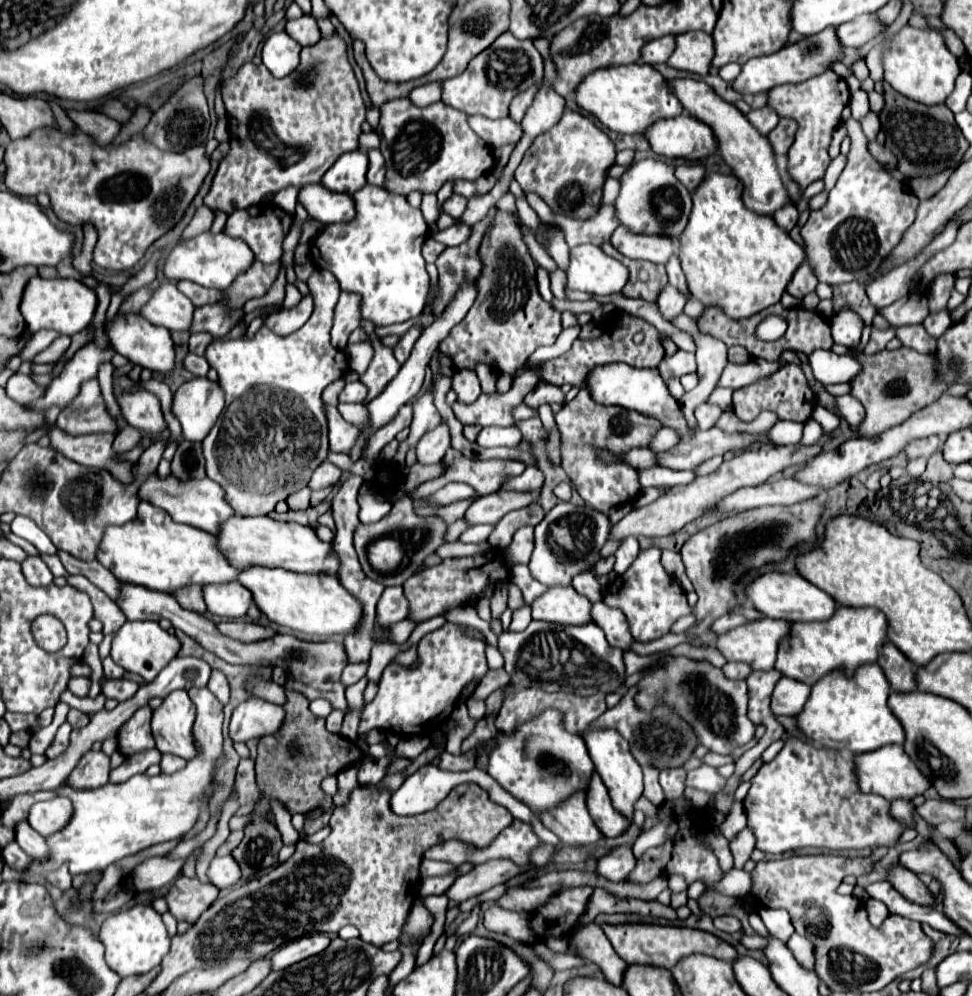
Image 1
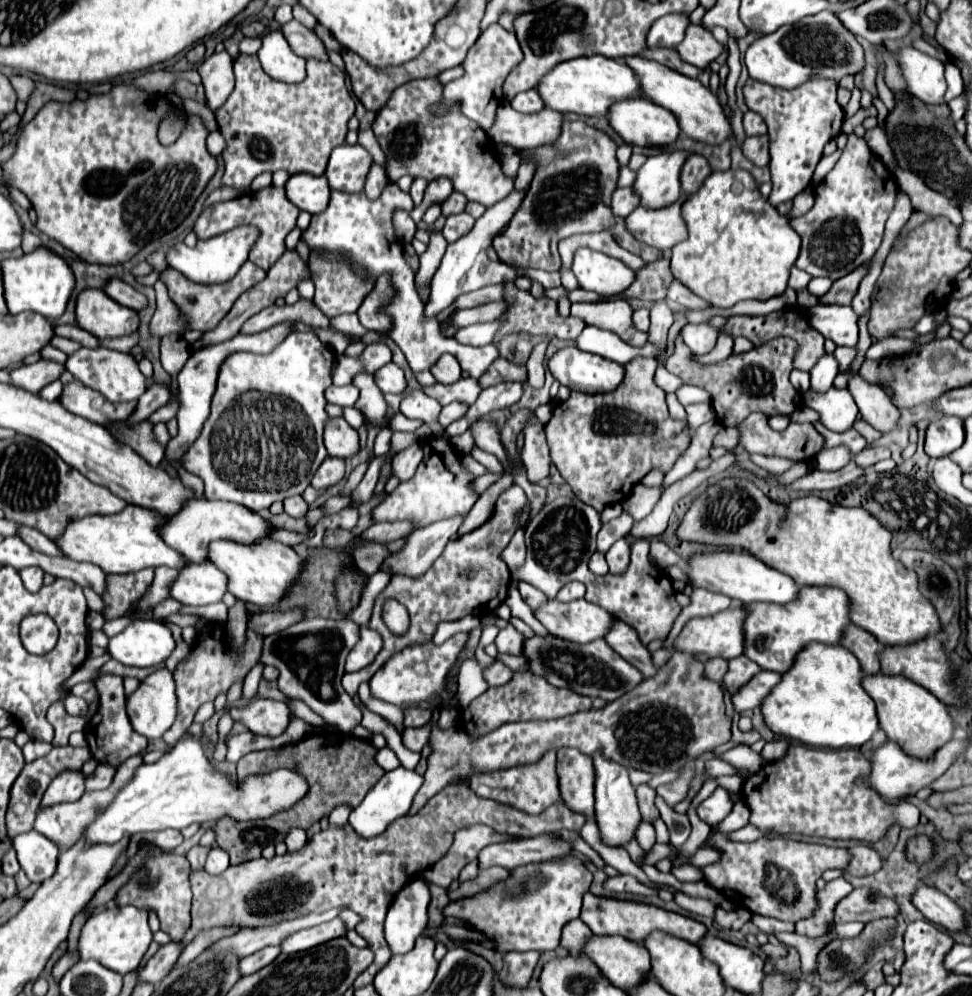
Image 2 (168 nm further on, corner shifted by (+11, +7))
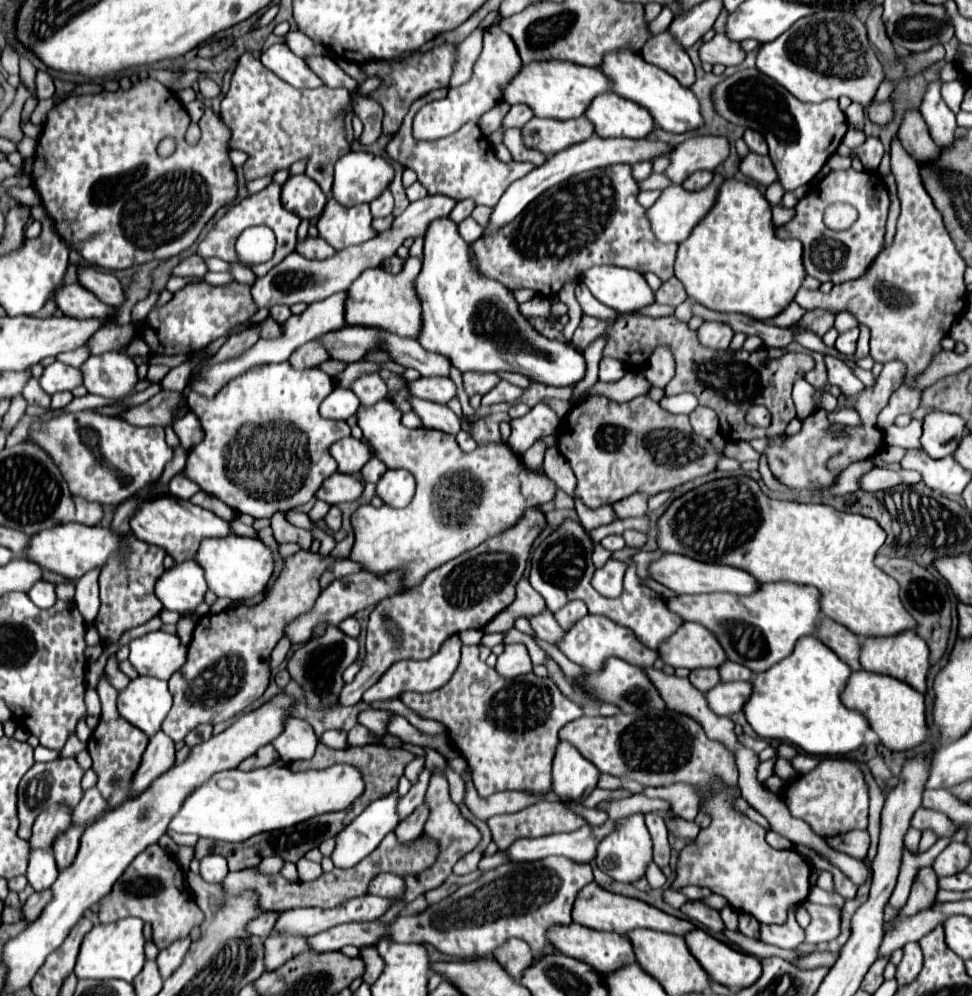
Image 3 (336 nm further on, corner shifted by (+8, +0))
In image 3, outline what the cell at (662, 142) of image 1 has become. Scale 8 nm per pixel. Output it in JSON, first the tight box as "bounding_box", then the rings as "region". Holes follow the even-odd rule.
{"bounding_box":[585,94,657,140],"region":[[[617,94],[599,96],[585,116],[593,122],[595,134],[601,138],[641,140],[657,128],[647,108],[639,108],[639,104],[629,102]]]}

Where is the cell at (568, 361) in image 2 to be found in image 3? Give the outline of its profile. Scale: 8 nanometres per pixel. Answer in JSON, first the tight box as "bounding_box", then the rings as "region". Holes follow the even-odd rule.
{"bounding_box":[415,218,585,386],"region":[[[449,218],[435,220],[427,228],[425,234],[425,260],[419,276],[415,278],[415,290],[421,300],[421,332],[417,336],[419,344],[431,352],[443,352],[443,356],[451,356],[451,364],[461,370],[477,370],[477,372],[501,372],[511,370],[519,372],[535,382],[543,382],[547,386],[575,386],[585,378],[585,358],[573,346],[557,340],[547,340],[519,314],[513,292],[503,288],[497,280],[475,276],[471,272],[469,262],[469,246],[457,232],[457,224]]]}

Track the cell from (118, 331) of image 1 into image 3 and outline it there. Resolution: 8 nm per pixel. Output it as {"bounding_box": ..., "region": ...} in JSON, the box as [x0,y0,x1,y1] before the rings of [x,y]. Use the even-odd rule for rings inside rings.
{"bounding_box":[55,284,115,320],"region":[[[71,284],[59,288],[59,292],[55,292],[55,300],[59,310],[65,316],[77,318],[77,320],[89,320],[89,318],[111,318],[115,316],[115,308],[109,308],[107,304],[103,304],[97,296],[93,296],[93,292],[89,292],[87,288],[83,288],[81,284]]]}

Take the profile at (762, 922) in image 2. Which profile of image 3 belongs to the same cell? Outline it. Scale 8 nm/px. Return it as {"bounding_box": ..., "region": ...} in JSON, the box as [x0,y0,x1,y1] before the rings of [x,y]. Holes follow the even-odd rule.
{"bounding_box":[805,902,841,942],"region":[[[805,902],[805,906],[811,912],[811,924],[805,928],[805,942],[831,942],[841,934],[841,908],[811,902]]]}

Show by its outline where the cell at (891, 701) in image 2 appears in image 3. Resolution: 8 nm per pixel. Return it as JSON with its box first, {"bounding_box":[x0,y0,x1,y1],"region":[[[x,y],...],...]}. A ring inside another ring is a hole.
{"bounding_box":[843,670,933,750],"region":[[[867,670],[853,672],[847,688],[843,690],[843,704],[847,704],[849,708],[859,708],[859,712],[863,712],[871,720],[871,728],[881,738],[881,744],[889,750],[911,750],[929,742],[933,736],[925,716],[925,696],[895,678],[871,674]]]}

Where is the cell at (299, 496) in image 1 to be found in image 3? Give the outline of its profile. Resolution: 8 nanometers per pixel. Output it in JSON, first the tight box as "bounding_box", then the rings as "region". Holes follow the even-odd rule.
{"bounding_box":[271,512,313,550],"region":[[[277,512],[271,518],[271,528],[273,528],[273,534],[275,534],[279,544],[283,544],[283,542],[297,542],[297,544],[301,544],[303,550],[309,550],[311,540],[313,540],[311,534],[307,530],[303,530],[303,528],[293,526],[287,520],[287,512]]]}

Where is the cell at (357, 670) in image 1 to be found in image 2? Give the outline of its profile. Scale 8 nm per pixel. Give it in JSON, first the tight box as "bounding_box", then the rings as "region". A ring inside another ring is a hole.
{"bounding_box":[346,627,382,671],"region":[[[360,627],[360,641],[356,643],[356,647],[350,651],[348,659],[346,659],[346,671],[360,671],[366,665],[370,665],[374,661],[374,657],[378,655],[378,651],[382,649],[382,639],[368,627]]]}

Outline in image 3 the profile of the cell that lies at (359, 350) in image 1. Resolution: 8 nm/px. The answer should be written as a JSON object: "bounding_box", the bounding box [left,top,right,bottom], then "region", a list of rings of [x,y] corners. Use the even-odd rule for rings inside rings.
{"bounding_box":[349,398,555,590],"region":[[[381,398],[373,406],[359,406],[357,424],[363,430],[363,438],[373,446],[375,456],[381,458],[387,468],[405,468],[415,476],[417,492],[411,504],[405,508],[391,508],[388,505],[376,508],[371,504],[361,506],[351,518],[355,530],[355,546],[349,558],[361,562],[369,572],[379,572],[379,576],[383,572],[389,572],[389,568],[403,568],[403,564],[407,564],[407,572],[411,572],[411,576],[407,576],[407,590],[419,584],[419,580],[423,580],[429,570],[479,546],[483,540],[503,532],[505,528],[511,528],[519,520],[519,516],[523,516],[525,508],[545,504],[555,494],[555,482],[539,472],[531,472],[521,466],[519,458],[507,444],[477,446],[475,452],[467,454],[459,448],[455,436],[451,434],[425,428],[405,428],[401,424],[401,410],[395,408],[395,404],[391,404],[391,400],[387,398]]]}

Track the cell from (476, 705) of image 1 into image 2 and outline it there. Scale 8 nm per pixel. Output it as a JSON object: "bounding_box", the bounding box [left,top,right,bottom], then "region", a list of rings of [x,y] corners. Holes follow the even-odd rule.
{"bounding_box":[454,657,488,707],"region":[[[470,657],[462,663],[458,675],[458,693],[454,697],[456,707],[466,707],[472,699],[482,695],[488,689],[488,683],[482,677],[482,667],[476,657]]]}

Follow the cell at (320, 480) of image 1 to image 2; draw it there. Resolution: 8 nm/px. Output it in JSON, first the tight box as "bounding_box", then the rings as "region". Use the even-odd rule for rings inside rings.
{"bounding_box":[312,457,346,489],"region":[[[326,457],[324,463],[320,465],[320,469],[316,471],[314,479],[312,479],[312,487],[314,489],[328,489],[328,487],[340,483],[344,473],[346,473],[346,465],[342,459]]]}

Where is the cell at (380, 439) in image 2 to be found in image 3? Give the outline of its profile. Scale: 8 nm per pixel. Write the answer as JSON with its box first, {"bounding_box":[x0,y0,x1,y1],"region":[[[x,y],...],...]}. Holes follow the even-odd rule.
{"bounding_box":[361,456,387,482],"region":[[[373,456],[373,458],[363,466],[361,474],[363,474],[365,482],[377,482],[377,480],[385,474],[385,470],[387,470],[387,466],[385,466],[377,456]]]}

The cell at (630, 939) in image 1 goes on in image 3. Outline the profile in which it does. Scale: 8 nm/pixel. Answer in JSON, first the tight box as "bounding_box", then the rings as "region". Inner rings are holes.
{"bounding_box":[575,882,695,936],"region":[[[591,882],[587,888],[583,888],[583,892],[579,892],[579,900],[575,902],[575,922],[593,930],[601,930],[601,932],[615,932],[621,936],[627,936],[629,932],[633,932],[635,928],[649,928],[649,930],[657,930],[657,932],[667,932],[667,934],[677,934],[677,936],[685,936],[687,932],[695,930],[695,926],[689,920],[681,920],[675,916],[669,916],[637,898],[627,898],[627,896],[619,896],[613,892],[607,892],[603,888],[599,888],[595,882]]]}

